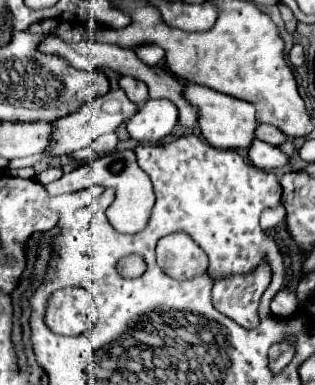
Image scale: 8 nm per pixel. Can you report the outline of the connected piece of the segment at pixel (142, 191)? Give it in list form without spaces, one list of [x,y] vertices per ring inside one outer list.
[[[120,150],[120,152],[112,152],[108,156],[96,158],[88,164],[82,164],[80,168],[64,174],[60,180],[46,184],[46,192],[48,196],[56,196],[56,194],[66,194],[66,192],[76,192],[88,186],[100,184],[104,188],[114,188],[116,190],[116,200],[106,210],[106,216],[110,224],[121,233],[135,234],[143,230],[149,217],[151,210],[155,204],[155,194],[149,176],[138,166],[136,162],[136,154],[134,150]]]

